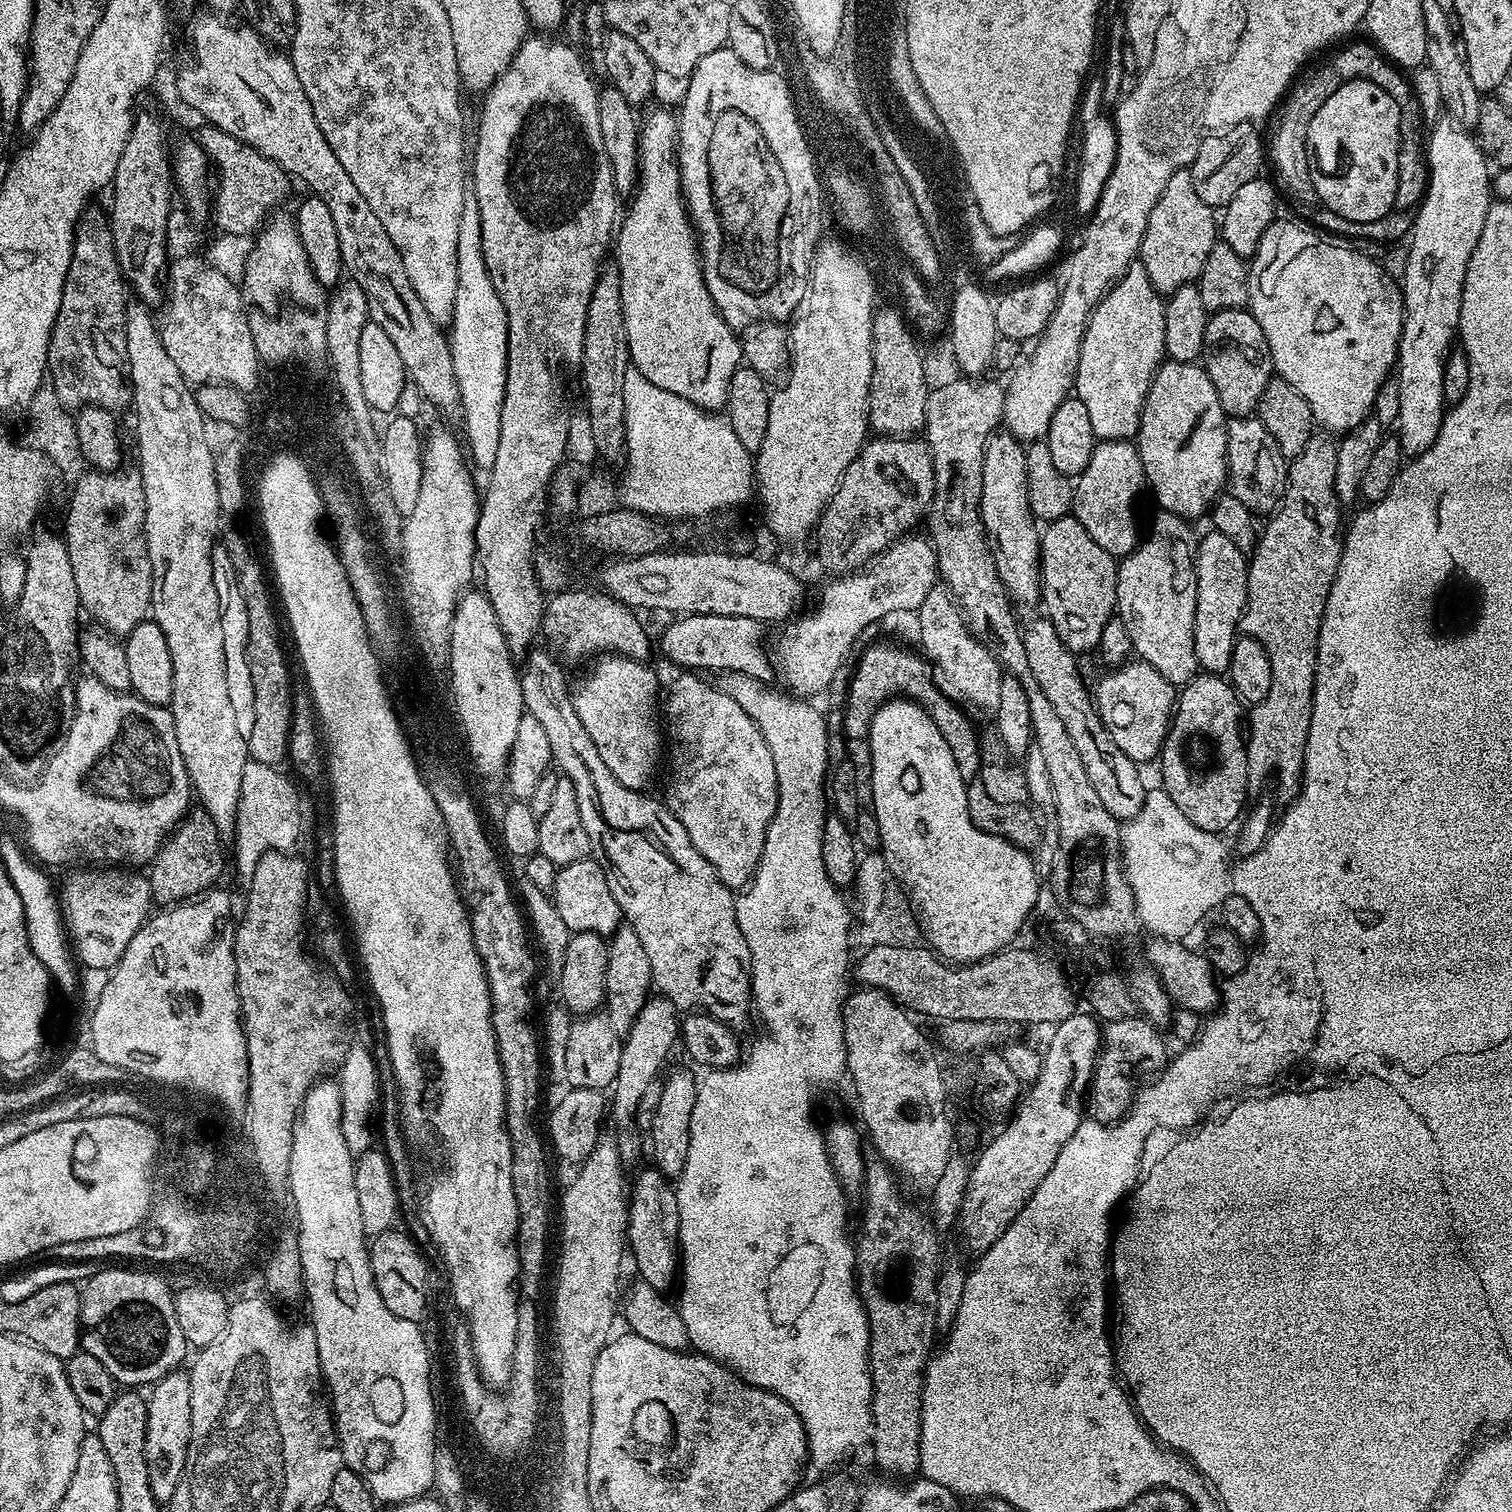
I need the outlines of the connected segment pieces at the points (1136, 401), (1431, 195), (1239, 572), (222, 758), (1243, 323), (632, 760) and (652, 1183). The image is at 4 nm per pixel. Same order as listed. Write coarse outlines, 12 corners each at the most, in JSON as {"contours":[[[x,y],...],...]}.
{"contours":[[[1133,262],[1092,310],[1074,396],[1132,440],[1166,356],[1165,297]],[[1477,137],[1426,140],[1428,191],[1402,276],[1398,439],[1444,421],[1444,362],[1490,203]],[[1226,534],[1196,545],[1194,654],[1227,673],[1249,557]],[[124,305],[150,616],[188,783],[236,835],[222,520],[195,391]],[[1251,311],[1209,315],[1202,367],[1229,417],[1259,409],[1274,369]],[[604,654],[574,710],[622,786],[662,756],[656,672]],[[654,1166],[631,1181],[630,1260],[667,1293],[680,1271],[673,1181]]]}

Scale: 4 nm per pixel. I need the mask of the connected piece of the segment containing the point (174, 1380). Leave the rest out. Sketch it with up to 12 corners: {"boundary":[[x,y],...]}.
{"boundary":[[173,1370],[147,1393],[146,1474],[174,1498],[186,1466],[191,1375]]}

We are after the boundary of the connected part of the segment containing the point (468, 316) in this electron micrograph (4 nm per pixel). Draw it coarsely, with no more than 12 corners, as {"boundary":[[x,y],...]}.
{"boundary":[[478,198],[458,222],[450,343],[470,456],[494,466],[508,319]]}

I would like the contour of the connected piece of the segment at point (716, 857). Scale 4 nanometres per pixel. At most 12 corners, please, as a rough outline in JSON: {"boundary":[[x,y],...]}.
{"boundary":[[672,680],[663,799],[720,881],[776,817],[766,738],[723,687]]}

